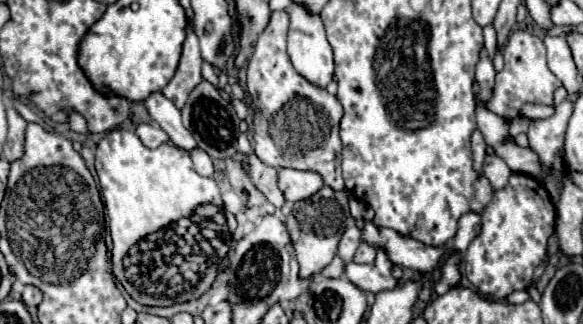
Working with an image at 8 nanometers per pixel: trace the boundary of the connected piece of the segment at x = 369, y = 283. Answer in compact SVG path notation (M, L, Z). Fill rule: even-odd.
M376 251L376 261L372 265L346 263L344 275L362 291L380 293L398 287L398 279L392 275L392 263L384 251Z

